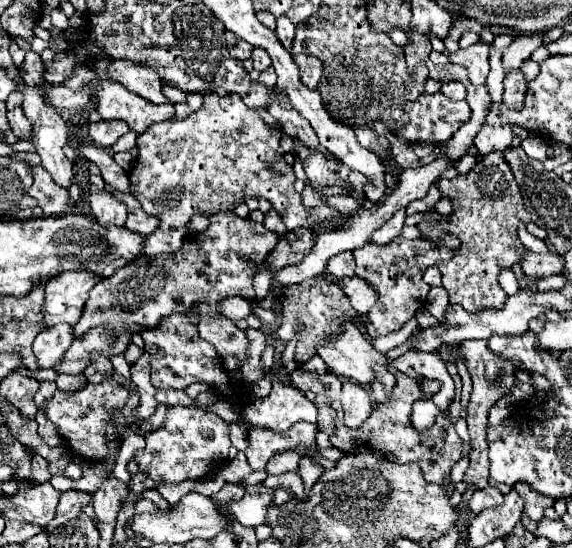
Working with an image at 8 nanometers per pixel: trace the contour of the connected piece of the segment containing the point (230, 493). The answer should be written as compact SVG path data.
M227 484L227 486L223 486L217 494L213 494L211 498L217 500L219 506L223 506L223 510L227 510L227 502L239 500L239 498L243 498L243 494L245 494L245 490L239 488L237 484Z

